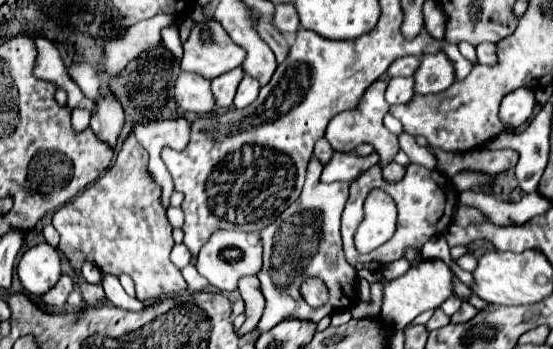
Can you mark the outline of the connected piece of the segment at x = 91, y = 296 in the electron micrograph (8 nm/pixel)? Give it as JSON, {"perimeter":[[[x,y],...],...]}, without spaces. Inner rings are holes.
{"perimeter":[[[80,278],[80,290],[82,290],[82,298],[86,300],[86,306],[96,306],[96,302],[102,302],[102,288],[98,286],[92,286],[88,282],[84,282]]]}

